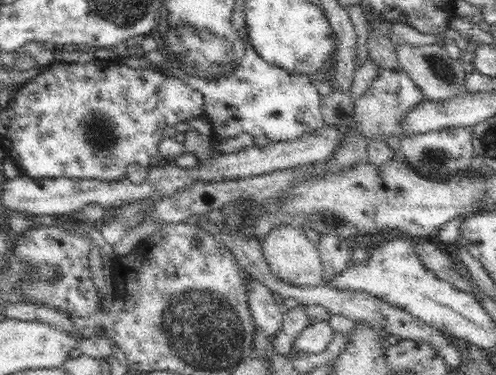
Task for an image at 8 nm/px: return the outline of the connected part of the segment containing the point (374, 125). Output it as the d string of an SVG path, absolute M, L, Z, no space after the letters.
M380 70L377 77L369 85L369 90L359 102L355 102L355 117L357 133L369 139L376 140L381 134L402 137L400 134L401 120L406 113L424 102L424 95L402 70Z

